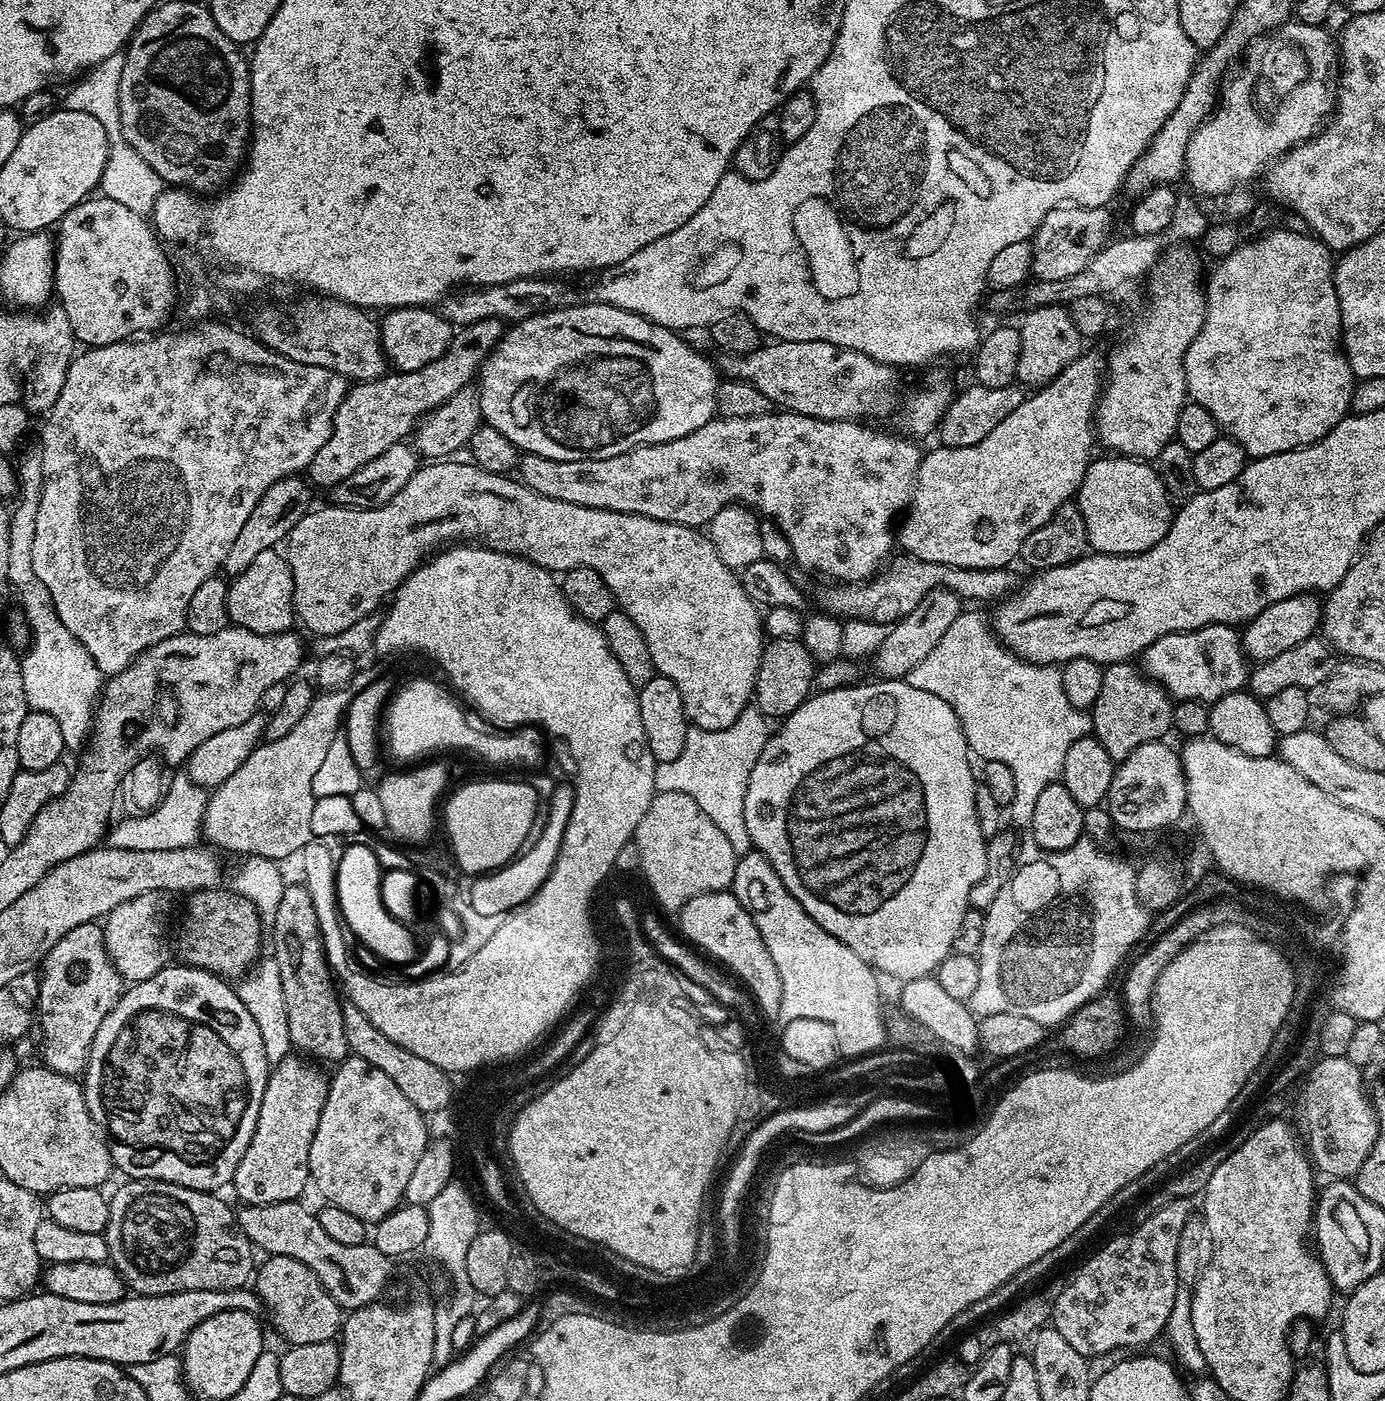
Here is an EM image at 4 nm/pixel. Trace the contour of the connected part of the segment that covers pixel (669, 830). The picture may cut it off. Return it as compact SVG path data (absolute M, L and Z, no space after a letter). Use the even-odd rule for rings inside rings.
M657 792L650 810L638 822L634 842L640 855L639 871L644 872L657 902L664 908L679 910L698 894L731 889L738 857L726 835L684 793Z

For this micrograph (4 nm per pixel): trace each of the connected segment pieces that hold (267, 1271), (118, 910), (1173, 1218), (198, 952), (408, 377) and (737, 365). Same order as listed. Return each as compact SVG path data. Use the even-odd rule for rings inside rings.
M268 1256L265 1264L255 1269L254 1291L260 1297L263 1311L268 1311L276 1332L285 1345L306 1346L335 1341L342 1328L342 1309L318 1282L318 1274L298 1258Z
M147 892L120 903L104 918L102 926L107 954L125 983L133 984L152 978L171 961L166 940L166 914L161 900L159 893Z
M1171 1200L1169 1204L1160 1204L1156 1209L1141 1222L1137 1228L1132 1228L1129 1232L1124 1232L1121 1236L1116 1236L1113 1240L1108 1240L1076 1273L1072 1276L1072 1281L1065 1286L1059 1293L1054 1296L1052 1305L1052 1318L1050 1321L1051 1327L1058 1330L1058 1334L1062 1334L1062 1338L1066 1338L1066 1342L1070 1342L1070 1346L1074 1346L1074 1350L1078 1350L1078 1354L1095 1358L1097 1356L1106 1356L1116 1354L1119 1348L1132 1348L1128 1350L1138 1350L1142 1344L1148 1344L1156 1335L1160 1336L1165 1331L1167 1326L1167 1318L1170 1316L1170 1310L1174 1305L1176 1292L1181 1291L1182 1285L1178 1278L1178 1270L1176 1269L1176 1255L1178 1254L1178 1237L1182 1235L1182 1226L1186 1226L1188 1217L1193 1215L1193 1205L1187 1200Z
M223 887L193 892L187 900L188 917L180 932L179 959L189 968L201 968L221 978L243 977L262 956L258 910L246 897Z
M487 316L473 324L457 327L446 354L442 354L442 358L434 358L434 362L430 362L430 366L422 366L422 370L410 370L409 372L392 370L376 380L353 383L334 414L330 438L326 438L322 450L318 450L318 454L314 454L314 458L308 464L307 479L317 489L320 487L324 490L331 490L338 482L342 482L342 478L350 478L350 474L354 474L354 470L366 466L366 462L370 462L374 458L378 458L378 454L390 450L390 446L411 437L414 429L428 413L435 412L438 406L442 406L450 398L454 398L454 394L458 394L458 390L469 387L477 379L485 358L496 349L505 331L505 321L499 320L497 316Z
M777 340L761 343L758 350L744 356L724 354L719 358L718 368L725 377L745 380L758 386L758 390L762 390L762 394L766 394L766 398L770 398L777 409L813 416L816 420L860 420L864 416L888 416L902 404L900 376L896 373L899 371L893 365L878 362L852 348L839 348L830 342Z

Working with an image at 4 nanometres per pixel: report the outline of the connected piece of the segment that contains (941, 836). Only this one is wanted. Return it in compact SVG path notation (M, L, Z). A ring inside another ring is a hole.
M876 678L873 681L873 684L856 682L846 688L829 688L817 691L815 694L809 695L808 699L803 700L798 706L798 710L794 710L789 716L783 717L781 724L784 725L777 732L775 729L769 735L765 749L761 752L760 760L755 762L754 768L750 771L745 796L745 822L746 830L749 831L749 836L752 839L752 848L761 852L770 862L770 866L774 866L774 870L778 874L778 878L782 878L786 890L790 890L790 894L794 894L794 898L798 898L802 910L806 910L806 914L810 914L810 918L814 918L814 922L818 922L818 926L822 926L822 930L826 930L826 934L834 934L834 938L838 938L838 942L850 946L850 950L854 950L854 954L858 954L858 958L862 958L862 962L869 964L877 973L883 974L885 972L886 975L900 980L899 982L907 982L923 976L932 976L937 966L946 957L952 955L954 934L958 934L958 926L962 926L962 914L966 914L969 909L970 890L979 882L982 874L986 874L986 837L982 834L982 830L978 830L978 818L974 810L974 794L978 780L977 777L972 777L971 762L973 763L973 761L970 759L970 749L964 737L964 731L958 722L958 714L954 714L954 710L950 710L950 705L947 702L942 702L942 698L928 693L927 690L918 690L915 686L910 686L907 679L885 680Z

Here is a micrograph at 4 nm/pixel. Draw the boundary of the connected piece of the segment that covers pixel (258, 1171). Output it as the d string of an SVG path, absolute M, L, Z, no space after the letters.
M289 1054L281 1064L269 1071L268 1085L262 1094L262 1106L258 1110L258 1122L254 1134L250 1138L250 1146L246 1146L246 1154L242 1154L242 1162L238 1162L238 1170L234 1174L231 1187L236 1188L236 1196L241 1205L273 1204L287 1200L299 1201L300 1195L310 1184L308 1163L310 1162L310 1142L314 1142L314 1130L318 1130L318 1118L322 1118L322 1106L326 1106L329 1077L319 1063L300 1054Z

